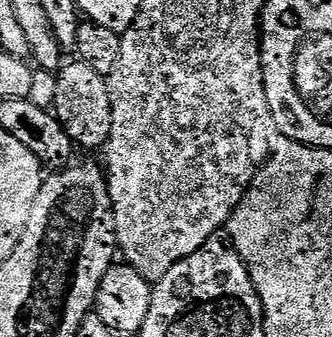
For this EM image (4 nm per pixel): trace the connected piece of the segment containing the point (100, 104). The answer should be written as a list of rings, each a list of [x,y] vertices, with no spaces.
[[[78,60],[68,61],[66,65],[58,71],[57,74],[57,96],[53,103],[53,113],[59,122],[65,128],[65,132],[70,136],[71,141],[76,147],[87,150],[95,150],[106,147],[107,138],[111,135],[111,97],[109,96],[109,82],[106,77],[97,72],[93,72],[93,68],[89,68],[89,64]]]

